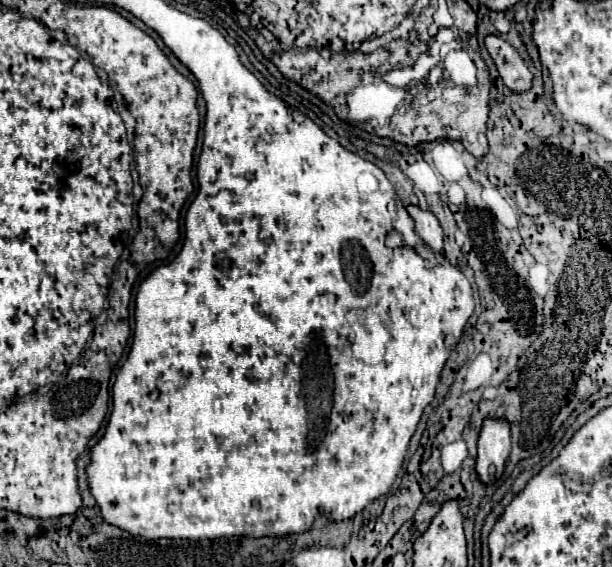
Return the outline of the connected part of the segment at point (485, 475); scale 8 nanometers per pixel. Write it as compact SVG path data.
M488 419L482 425L478 439L476 473L482 483L492 485L502 477L510 455L510 429L506 421Z

